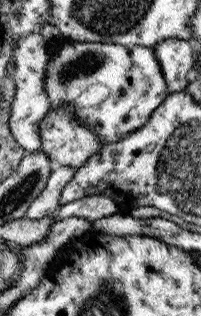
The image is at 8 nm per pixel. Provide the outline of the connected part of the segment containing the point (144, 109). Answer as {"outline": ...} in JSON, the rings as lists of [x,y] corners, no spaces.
{"outline":[[[73,41],[56,48],[50,58],[45,69],[50,110],[69,108],[73,118],[97,136],[101,147],[141,128],[169,94],[154,48]]]}

